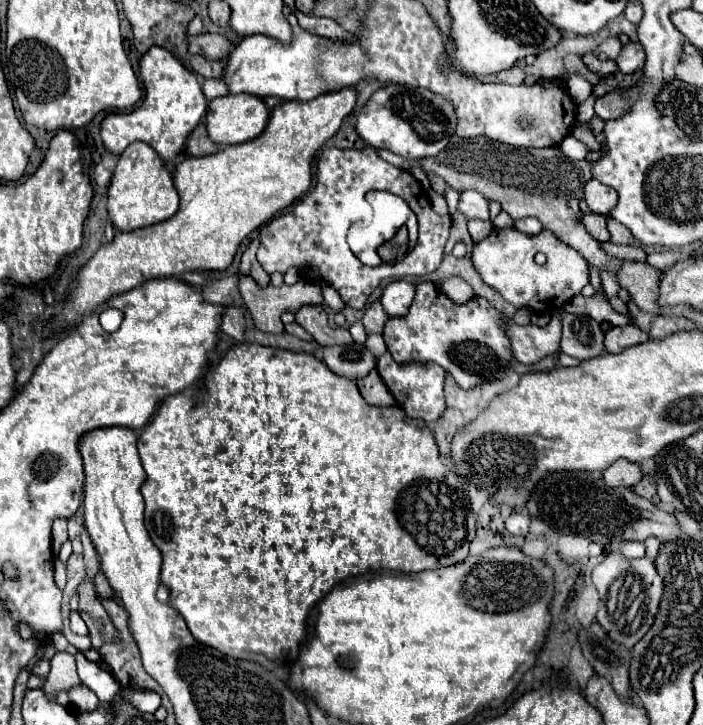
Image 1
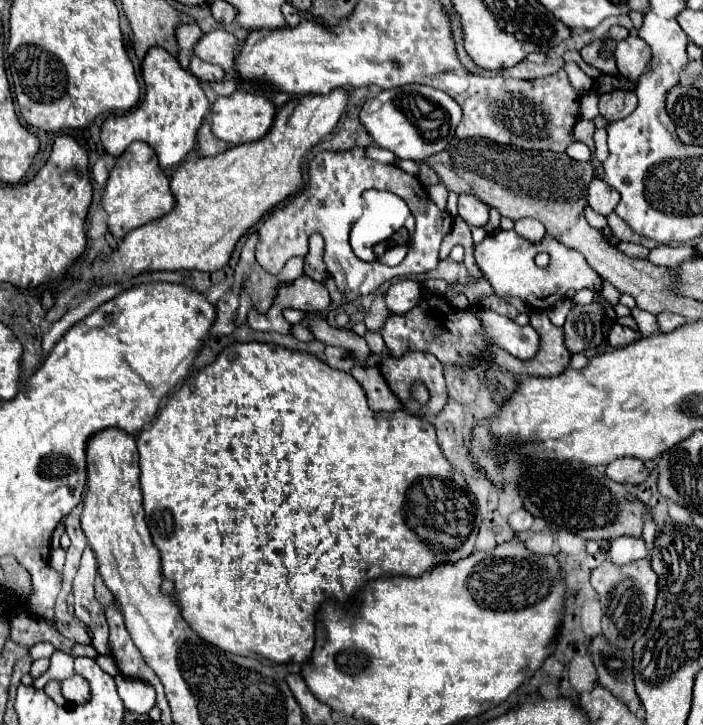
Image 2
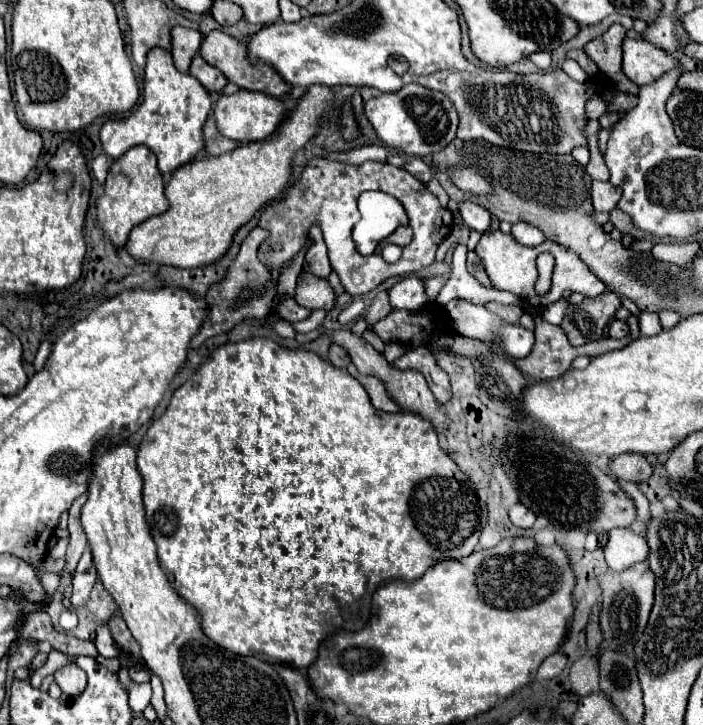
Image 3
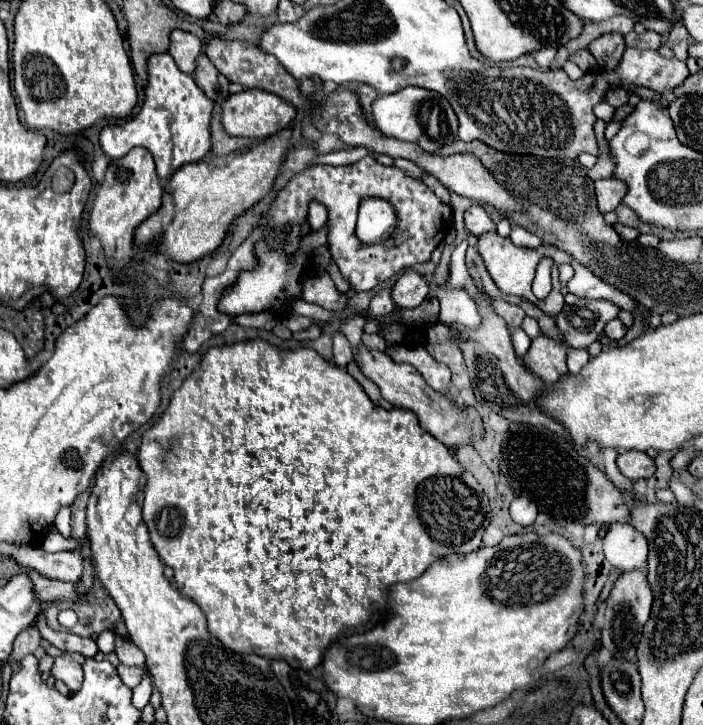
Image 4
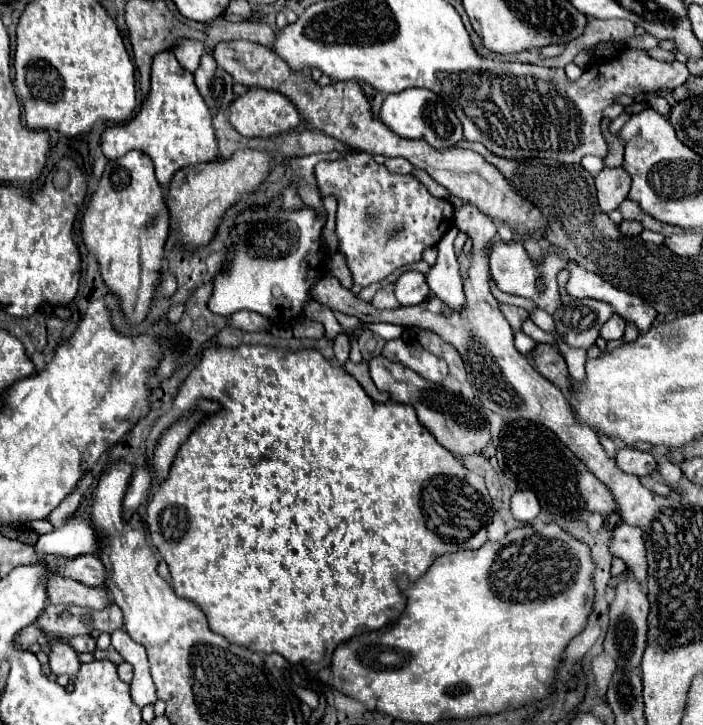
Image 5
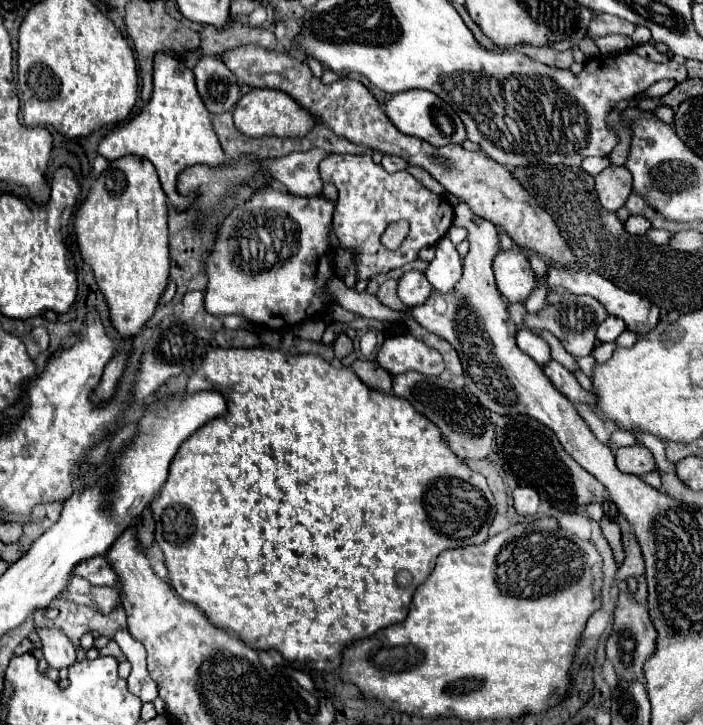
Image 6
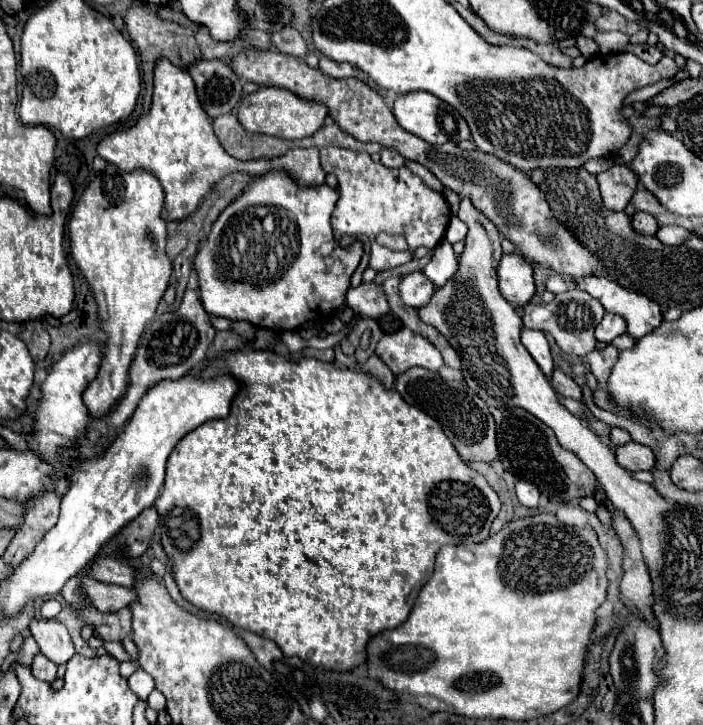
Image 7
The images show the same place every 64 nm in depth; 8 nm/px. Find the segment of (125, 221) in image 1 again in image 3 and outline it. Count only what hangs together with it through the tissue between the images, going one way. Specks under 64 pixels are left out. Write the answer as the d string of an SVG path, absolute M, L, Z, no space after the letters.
M132 146L124 156L116 158L108 170L104 194L98 198L98 222L114 246L124 246L128 234L140 222L164 214L168 210L168 198L164 194L164 180L156 166L156 156L146 146Z

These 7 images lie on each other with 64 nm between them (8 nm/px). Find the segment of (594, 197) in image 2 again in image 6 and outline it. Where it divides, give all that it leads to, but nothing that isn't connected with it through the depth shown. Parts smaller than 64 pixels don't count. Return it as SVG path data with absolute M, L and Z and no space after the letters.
M608 166L596 176L596 192L600 204L606 210L616 212L632 192L632 174L624 166Z

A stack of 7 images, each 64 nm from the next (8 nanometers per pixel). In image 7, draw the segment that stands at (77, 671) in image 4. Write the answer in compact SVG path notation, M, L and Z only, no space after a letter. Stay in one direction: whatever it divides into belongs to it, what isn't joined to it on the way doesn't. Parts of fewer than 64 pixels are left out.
M34 620L30 632L36 638L40 652L54 664L66 664L76 654L68 630L56 620Z

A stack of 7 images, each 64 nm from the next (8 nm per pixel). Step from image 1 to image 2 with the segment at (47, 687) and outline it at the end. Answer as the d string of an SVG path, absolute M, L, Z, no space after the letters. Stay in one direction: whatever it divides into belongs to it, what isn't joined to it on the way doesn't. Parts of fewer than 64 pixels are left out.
M54 652L52 654L52 658L50 658L50 668L48 668L48 672L46 674L42 674L40 678L36 678L34 680L34 686L36 688L44 688L50 680L58 680L58 682L62 682L62 680L66 680L66 678L70 678L70 676L74 676L74 658L70 656L70 654L66 654L66 652Z

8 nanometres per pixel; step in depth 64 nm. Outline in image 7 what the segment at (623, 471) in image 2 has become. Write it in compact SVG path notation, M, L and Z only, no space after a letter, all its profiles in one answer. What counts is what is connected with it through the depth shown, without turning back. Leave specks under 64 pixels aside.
M628 442L624 446L618 446L616 448L616 460L628 472L652 470L656 464L654 452L648 446L642 446L638 442Z

